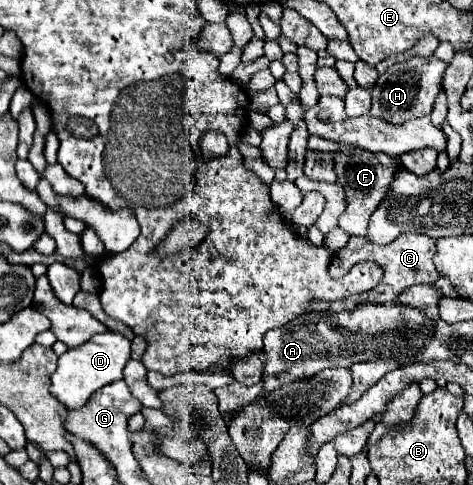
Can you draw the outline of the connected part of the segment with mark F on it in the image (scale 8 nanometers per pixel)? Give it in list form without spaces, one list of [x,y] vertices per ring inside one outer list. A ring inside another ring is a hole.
[[[344,146],[334,154],[334,170],[338,176],[338,184],[344,188],[346,194],[346,210],[342,212],[338,226],[352,236],[366,236],[368,230],[368,218],[376,210],[378,202],[386,196],[386,190],[390,182],[394,180],[396,170],[400,168],[400,162],[386,154],[372,154],[356,146]]]

